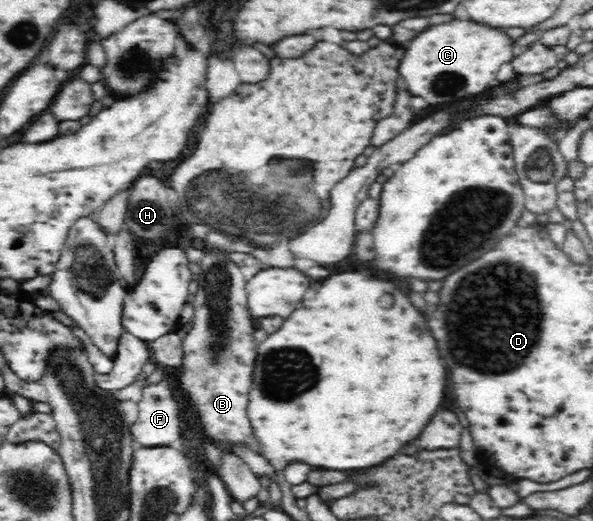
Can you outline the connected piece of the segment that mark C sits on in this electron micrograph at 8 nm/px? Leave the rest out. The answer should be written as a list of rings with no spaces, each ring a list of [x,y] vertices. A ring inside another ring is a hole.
[[[456,20],[432,26],[418,34],[410,42],[398,72],[406,80],[411,96],[426,98],[426,102],[432,106],[444,104],[458,108],[464,98],[472,98],[486,92],[490,86],[496,86],[496,72],[504,62],[514,58],[512,50],[512,40],[504,32],[482,28],[482,24]]]

